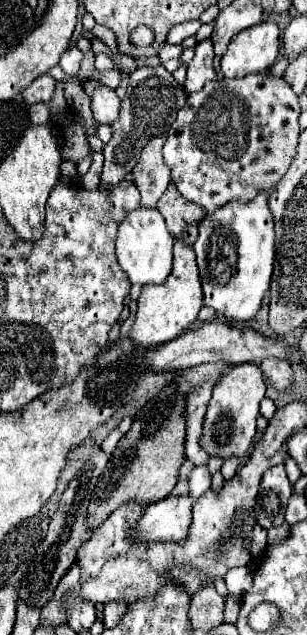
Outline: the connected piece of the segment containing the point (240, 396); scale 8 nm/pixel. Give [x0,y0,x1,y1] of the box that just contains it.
[201,362,265,460]

